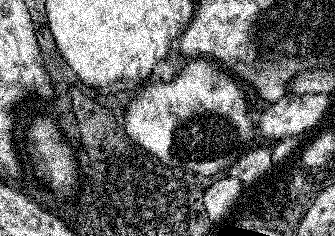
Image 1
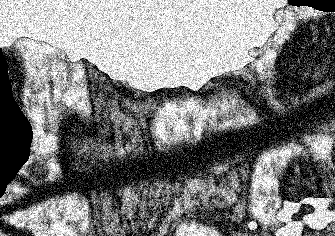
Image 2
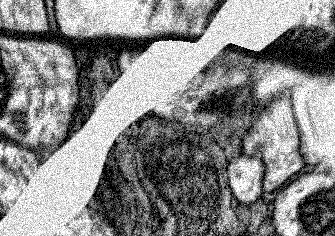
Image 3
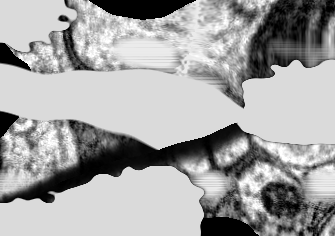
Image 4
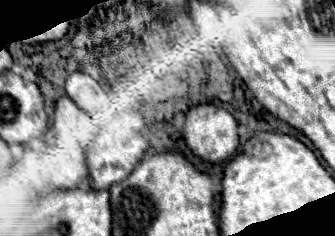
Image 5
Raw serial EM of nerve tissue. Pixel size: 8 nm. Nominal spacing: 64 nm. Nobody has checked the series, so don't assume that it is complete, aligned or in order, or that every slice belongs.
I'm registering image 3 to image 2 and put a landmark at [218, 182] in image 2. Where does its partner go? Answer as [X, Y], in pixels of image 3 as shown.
[247, 207]

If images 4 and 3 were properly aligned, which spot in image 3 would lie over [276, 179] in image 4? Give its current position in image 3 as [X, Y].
[315, 189]

